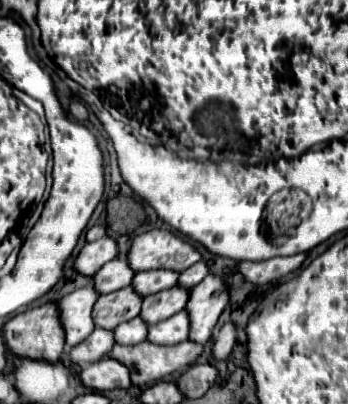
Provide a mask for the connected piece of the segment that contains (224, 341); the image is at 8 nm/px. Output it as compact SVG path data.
M227 322L227 324L219 330L219 334L217 334L217 338L215 338L213 356L215 356L217 360L227 358L227 354L233 350L235 342L237 342L237 324L235 324L235 322Z

